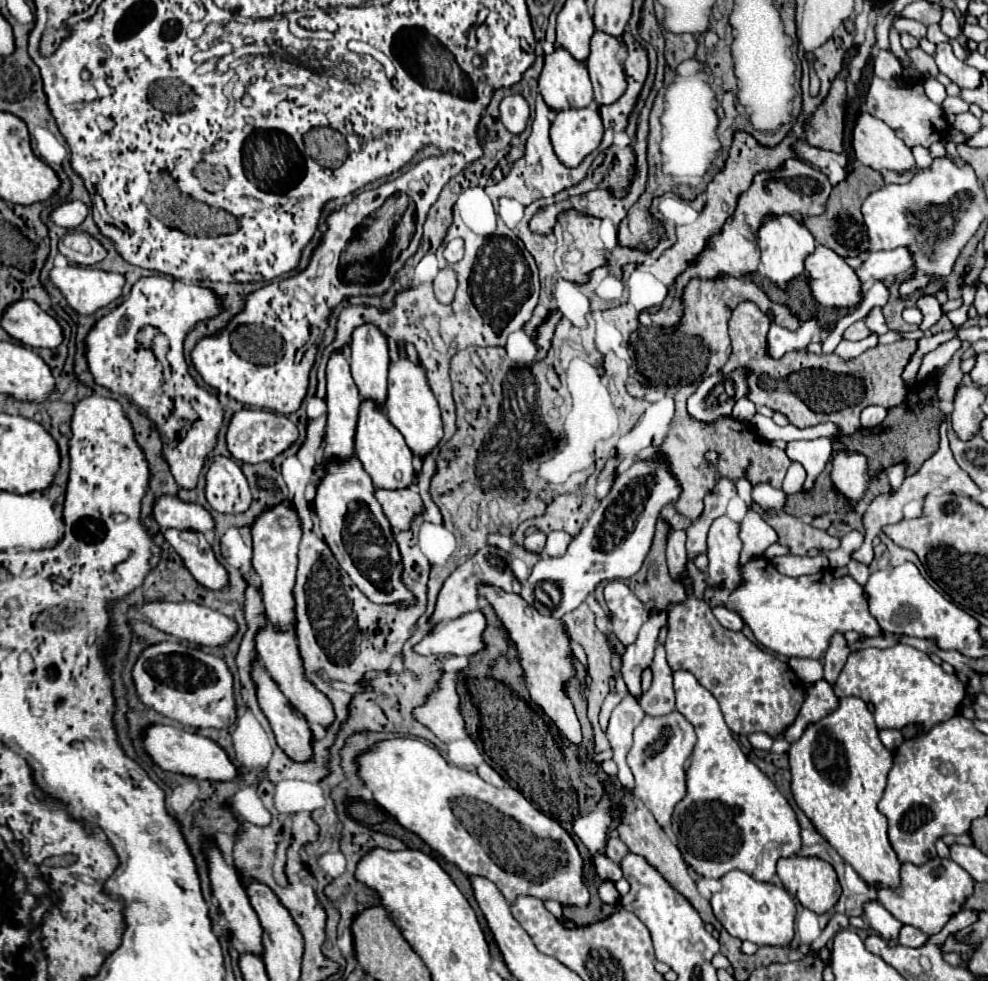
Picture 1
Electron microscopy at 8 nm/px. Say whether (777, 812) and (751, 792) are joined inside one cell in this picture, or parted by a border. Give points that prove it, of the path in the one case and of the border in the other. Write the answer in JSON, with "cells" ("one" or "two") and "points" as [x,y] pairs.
{"cells":"one","points":[[766,798]]}

